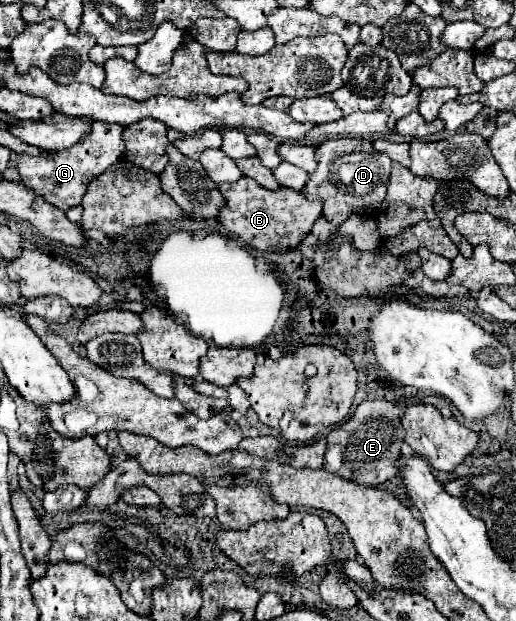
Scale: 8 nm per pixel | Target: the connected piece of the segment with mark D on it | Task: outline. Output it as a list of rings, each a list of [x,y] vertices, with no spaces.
[[[367,138],[327,140],[317,146],[317,170],[309,174],[303,194],[309,200],[323,200],[323,214],[333,226],[339,226],[353,212],[371,214],[381,206],[387,194],[391,164],[389,156],[379,154]]]

